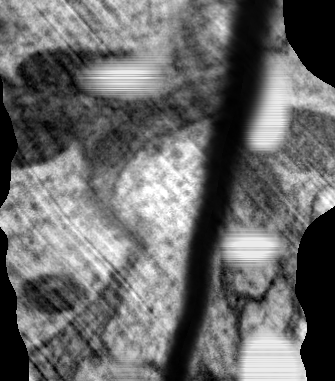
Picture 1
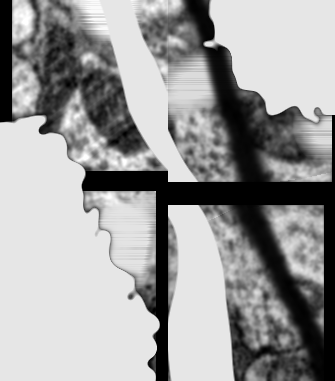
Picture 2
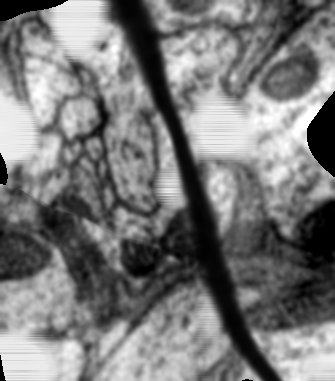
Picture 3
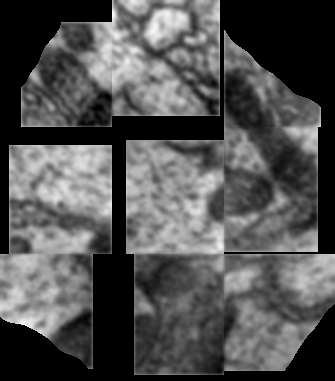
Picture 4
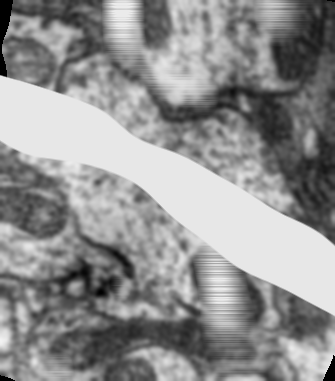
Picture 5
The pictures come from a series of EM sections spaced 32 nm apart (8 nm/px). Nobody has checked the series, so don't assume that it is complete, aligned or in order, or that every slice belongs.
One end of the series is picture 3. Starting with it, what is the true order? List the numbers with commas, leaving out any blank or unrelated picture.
3, 4, 1, 2, 5

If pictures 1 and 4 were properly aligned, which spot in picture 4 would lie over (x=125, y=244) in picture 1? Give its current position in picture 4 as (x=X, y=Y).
(x=95, y=234)

